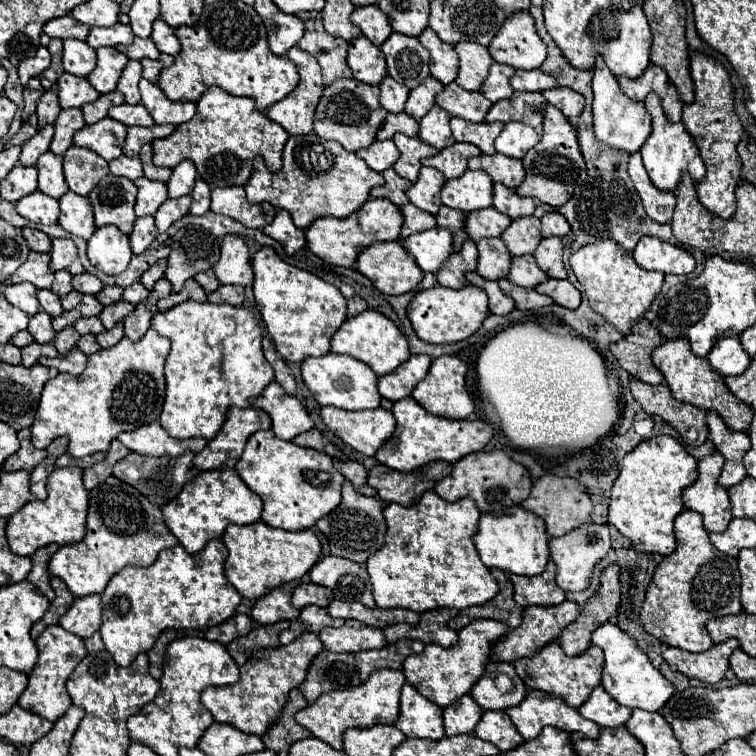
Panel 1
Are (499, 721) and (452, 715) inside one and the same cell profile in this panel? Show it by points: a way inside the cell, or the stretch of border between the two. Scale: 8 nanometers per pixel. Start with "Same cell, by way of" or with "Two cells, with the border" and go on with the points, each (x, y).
Two cells, with the border (474, 733), (474, 729), (476, 729), (477, 724), (480, 722), (481, 716), (483, 715), (484, 711)

